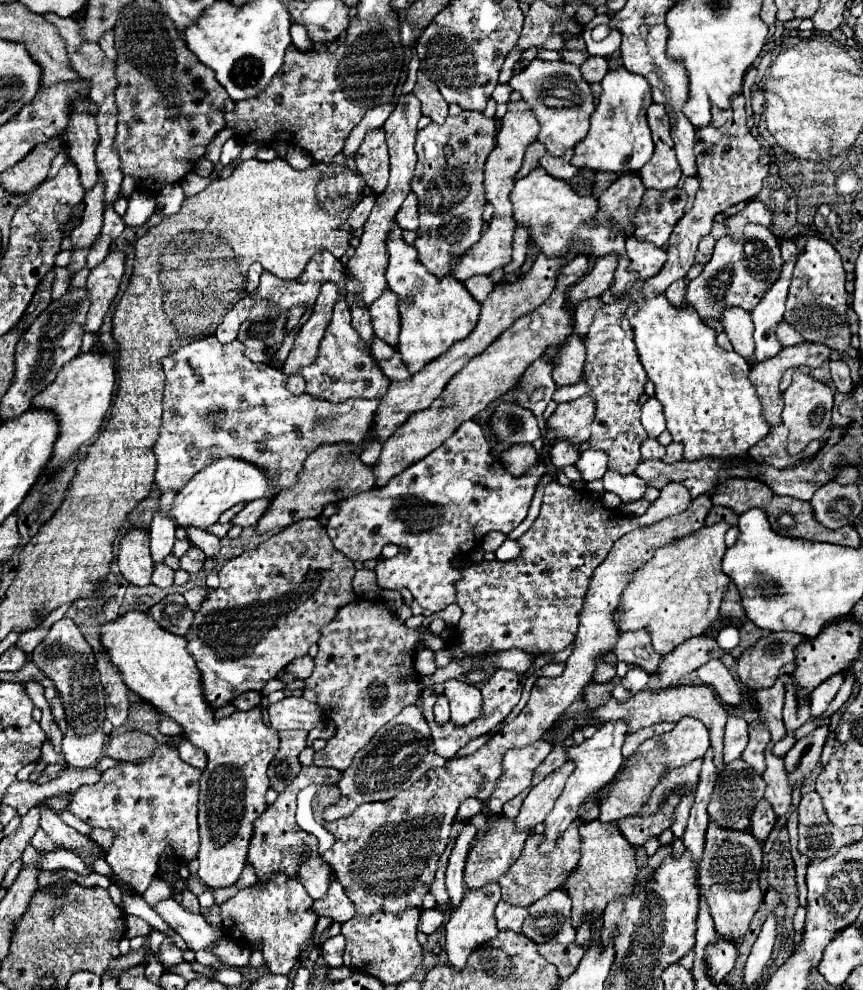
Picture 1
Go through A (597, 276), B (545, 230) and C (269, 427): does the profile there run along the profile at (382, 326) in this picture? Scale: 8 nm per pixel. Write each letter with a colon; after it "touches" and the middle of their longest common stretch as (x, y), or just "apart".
A: apart
B: apart
C: apart

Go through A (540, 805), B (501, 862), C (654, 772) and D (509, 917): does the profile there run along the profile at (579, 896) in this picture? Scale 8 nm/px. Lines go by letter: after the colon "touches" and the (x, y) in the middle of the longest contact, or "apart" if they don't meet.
A: apart
B: apart
C: touches (606, 822)
D: apart

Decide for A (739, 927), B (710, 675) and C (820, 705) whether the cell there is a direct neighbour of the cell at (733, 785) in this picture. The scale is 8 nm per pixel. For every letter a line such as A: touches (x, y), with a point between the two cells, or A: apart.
A: touches (727, 828)
B: apart
C: apart

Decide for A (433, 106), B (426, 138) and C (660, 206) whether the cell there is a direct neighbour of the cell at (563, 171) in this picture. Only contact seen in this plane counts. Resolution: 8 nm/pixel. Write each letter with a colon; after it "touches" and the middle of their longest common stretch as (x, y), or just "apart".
A: apart
B: apart
C: apart

